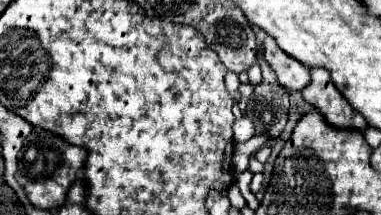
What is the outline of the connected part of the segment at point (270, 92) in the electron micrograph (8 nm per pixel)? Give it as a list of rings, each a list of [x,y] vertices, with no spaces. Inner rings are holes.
[[[262,47],[258,49],[258,63],[262,67],[262,83],[256,85],[254,97],[250,97],[248,107],[246,107],[246,115],[254,121],[256,133],[268,131],[270,137],[280,137],[280,133],[282,133],[282,129],[286,125],[286,119],[288,119],[288,91],[284,87],[280,87],[280,83],[276,81],[276,75],[272,73],[272,67],[264,61]]]

